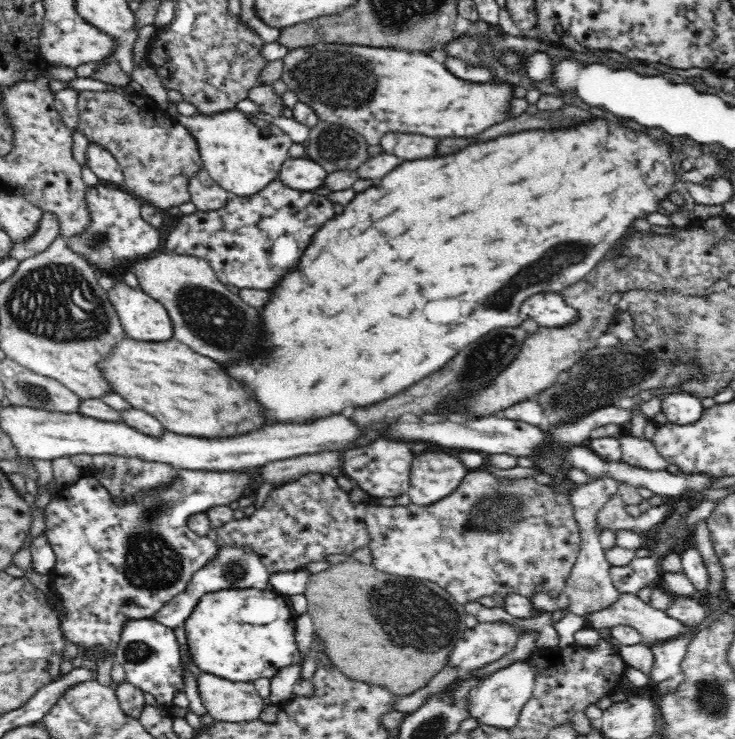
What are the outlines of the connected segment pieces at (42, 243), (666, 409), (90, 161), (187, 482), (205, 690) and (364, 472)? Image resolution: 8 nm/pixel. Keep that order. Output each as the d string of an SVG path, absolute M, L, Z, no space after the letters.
M49 212L43 213L36 227L35 234L25 241L12 241L8 257L22 262L27 258L44 252L59 235L59 224L57 218Z
M686 392L666 394L661 397L661 412L666 415L668 422L676 425L693 424L697 422L704 412L701 400Z
M90 141L86 151L86 162L100 182L121 187L124 178L122 167L116 157L104 146Z
M258 468L242 472L204 472L203 470L180 470L174 482L166 488L156 488L136 504L116 507L110 493L97 478L81 476L75 483L58 488L44 511L46 519L44 536L51 546L56 562L49 571L61 609L56 611L60 630L65 642L75 644L84 661L94 667L97 655L110 655L115 659L121 628L125 622L136 619L154 619L177 594L180 594L190 577L215 557L217 543L208 536L198 536L188 531L187 521L192 515L206 513L216 506L228 506L242 497L242 490L251 494Z
M200 674L197 687L215 722L249 721L262 714L266 705L251 682L228 682L214 674Z
M376 439L364 446L347 449L341 454L341 472L355 486L365 490L377 500L382 498L398 498L408 492L408 478L414 454L408 444L402 442Z

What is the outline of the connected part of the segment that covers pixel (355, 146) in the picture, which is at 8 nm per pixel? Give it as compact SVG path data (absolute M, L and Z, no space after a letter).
M319 121L304 142L307 158L332 173L355 169L368 160L366 140L346 126Z

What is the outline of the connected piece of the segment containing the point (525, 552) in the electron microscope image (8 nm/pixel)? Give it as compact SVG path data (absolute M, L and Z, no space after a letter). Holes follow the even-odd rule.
M486 471L472 472L472 474L469 472L468 476L462 480L460 488L458 488L454 494L446 496L444 500L440 500L440 502L436 502L436 504L432 504L432 506L420 506L414 503L407 506L395 505L393 507L384 506L379 503L369 504L366 510L366 516L364 516L364 521L366 522L365 525L367 526L369 534L367 547L370 550L373 565L380 572L396 574L396 576L414 576L414 578L424 578L424 580L436 582L440 588L444 588L448 594L451 594L452 598L458 601L458 604L465 605L467 602L476 601L478 597L491 596L492 594L501 594L504 596L508 593L518 593L528 597L532 592L542 589L556 597L565 590L565 580L571 573L572 567L574 566L578 556L578 551L580 550L578 524L576 523L576 519L574 519L574 512L572 511L571 506L570 497L557 494L551 486L538 484L531 478L518 480L494 479L494 477L489 473L486 473ZM474 512L476 512L476 520L478 520L478 524L488 526L488 528L492 528L492 530L482 528L482 526L478 526L478 524L476 524L476 530L474 530L474 528L472 528L472 530L468 530L468 532L466 532L468 536L464 536L462 540L460 540L458 536L454 536L454 538L452 538L452 536L450 536L452 532L444 532L448 526L452 526L452 528L456 528L456 526L460 528L462 524L464 524L464 526L472 526L472 524L470 524L470 518L474 516Z

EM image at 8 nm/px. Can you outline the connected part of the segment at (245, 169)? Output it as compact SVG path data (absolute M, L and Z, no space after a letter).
M238 109L212 114L179 115L176 119L196 139L201 166L232 196L259 193L272 181L278 180L281 166L289 157L292 140L280 127L256 115Z

